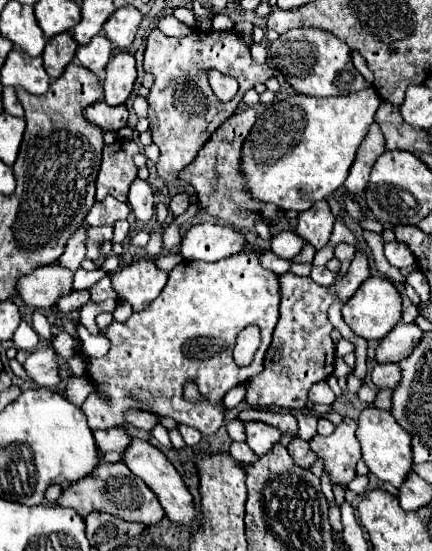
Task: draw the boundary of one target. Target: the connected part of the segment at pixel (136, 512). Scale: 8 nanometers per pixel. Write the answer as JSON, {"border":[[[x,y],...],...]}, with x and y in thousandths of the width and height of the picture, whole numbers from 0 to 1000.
{"border":[[[234,838],[225,846],[225,853],[215,853],[206,864],[164,878],[146,893],[146,900],[132,907],[132,915],[178,926],[192,940],[215,926],[252,929],[252,933],[280,936],[285,944],[326,947],[326,951],[340,951],[340,955],[363,951],[377,940],[377,922],[363,907],[363,897],[354,897],[350,886],[326,868],[317,868],[285,838],[271,838],[271,842]]]}

